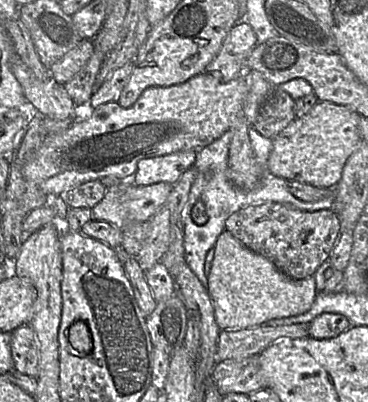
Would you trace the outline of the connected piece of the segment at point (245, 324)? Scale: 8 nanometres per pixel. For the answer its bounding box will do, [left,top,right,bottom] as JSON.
[207,230,318,330]

